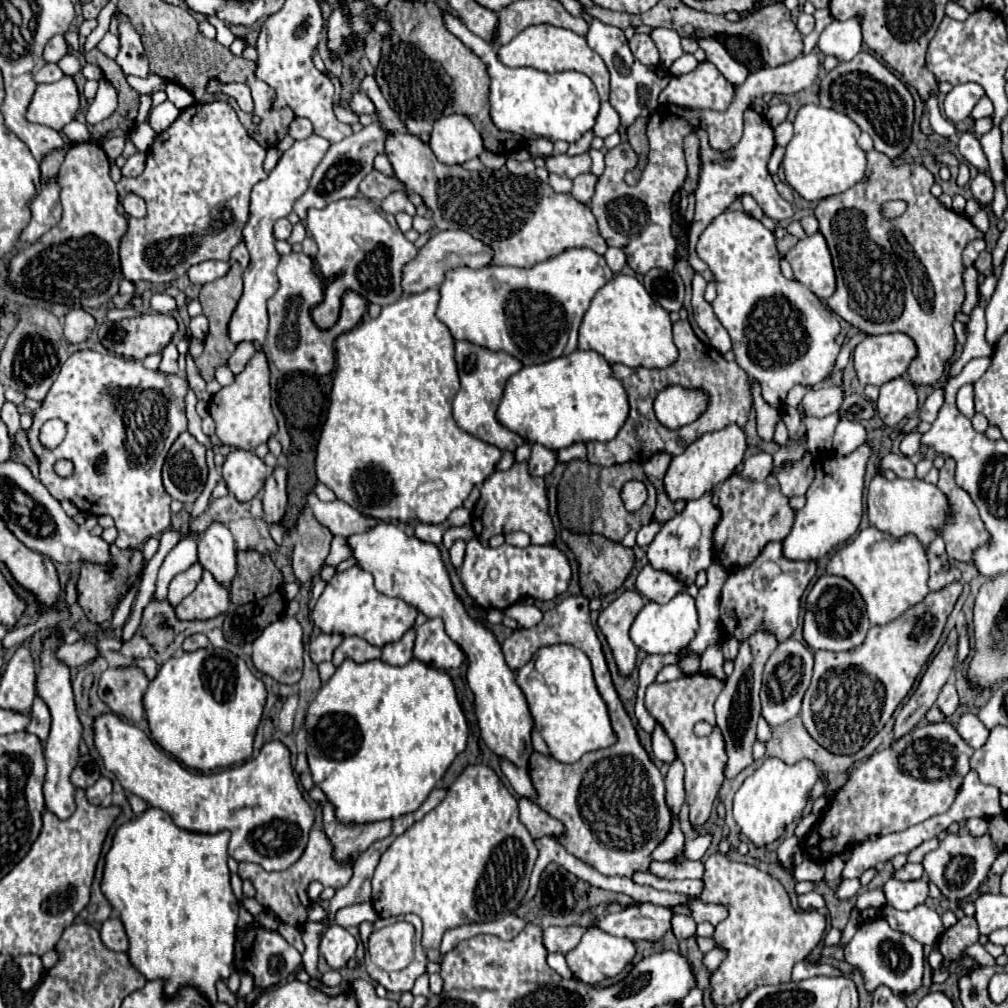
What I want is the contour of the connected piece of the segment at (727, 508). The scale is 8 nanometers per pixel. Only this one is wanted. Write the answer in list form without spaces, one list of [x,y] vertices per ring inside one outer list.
[[[739,474],[729,476],[715,490],[715,504],[721,508],[721,522],[715,528],[715,558],[729,570],[743,568],[755,560],[755,556],[763,550],[769,540],[783,540],[791,526],[795,512],[789,508],[787,498],[779,492],[779,484],[775,476],[767,476],[763,482],[743,480]]]

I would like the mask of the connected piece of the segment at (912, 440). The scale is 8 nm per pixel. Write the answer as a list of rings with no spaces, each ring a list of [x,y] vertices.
[[[907,434],[907,436],[903,436],[903,440],[901,440],[901,454],[913,456],[919,450],[919,446],[921,446],[919,438],[921,438],[921,434]]]

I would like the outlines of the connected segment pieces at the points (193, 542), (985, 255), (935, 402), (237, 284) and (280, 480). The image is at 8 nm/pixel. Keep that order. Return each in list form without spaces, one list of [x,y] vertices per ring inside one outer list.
[[[187,534],[165,558],[165,562],[161,564],[159,570],[159,578],[157,578],[157,590],[155,590],[155,598],[163,600],[167,596],[167,586],[169,582],[185,572],[191,564],[197,562],[197,536],[195,534]]]
[[[981,252],[977,262],[975,262],[975,270],[981,274],[981,276],[989,276],[993,272],[993,262],[991,262],[991,252]]]
[[[937,388],[925,400],[923,408],[919,410],[919,418],[921,420],[927,420],[927,422],[933,422],[937,418],[937,414],[939,414],[939,408],[941,406],[943,406],[943,388]]]
[[[231,260],[231,270],[223,278],[209,282],[209,284],[203,284],[203,288],[199,292],[199,302],[203,306],[203,314],[209,318],[209,334],[205,338],[205,350],[195,360],[195,364],[197,364],[197,368],[201,370],[201,374],[207,382],[213,378],[215,366],[225,364],[227,356],[231,356],[231,352],[235,350],[235,344],[229,340],[229,320],[231,320],[231,314],[233,314],[239,298],[241,298],[241,290],[243,290],[241,274],[243,274],[243,268],[239,266],[239,262]]]
[[[275,468],[273,474],[265,482],[265,494],[263,494],[263,510],[265,510],[265,522],[267,524],[279,524],[285,506],[287,506],[287,472],[283,468]]]

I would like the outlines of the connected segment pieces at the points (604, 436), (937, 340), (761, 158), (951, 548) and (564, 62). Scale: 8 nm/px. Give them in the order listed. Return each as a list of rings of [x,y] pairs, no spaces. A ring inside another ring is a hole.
[[[575,350],[571,356],[559,356],[545,364],[523,366],[517,374],[513,374],[507,380],[501,404],[497,408],[497,420],[505,428],[517,432],[521,438],[529,442],[537,442],[555,450],[571,446],[573,442],[613,440],[621,430],[627,414],[629,402],[623,384],[613,376],[609,362],[593,350]]]
[[[871,150],[867,152],[865,196],[850,196],[848,191],[821,200],[815,208],[815,218],[819,220],[819,230],[827,240],[837,278],[837,290],[831,298],[827,298],[827,306],[863,334],[905,332],[907,336],[911,336],[917,344],[917,356],[911,362],[907,374],[915,386],[937,384],[945,372],[947,362],[955,354],[957,340],[953,332],[953,322],[955,314],[961,312],[961,304],[965,300],[965,288],[961,278],[965,266],[961,260],[961,252],[967,246],[967,242],[985,236],[965,216],[943,208],[939,200],[933,198],[933,194],[929,192],[933,182],[935,180],[931,172],[923,166],[895,166],[887,156],[883,156],[877,150]],[[889,200],[903,200],[907,204],[907,210],[893,220],[885,218],[881,208]]]
[[[753,108],[745,110],[745,132],[741,142],[731,148],[725,154],[719,154],[715,150],[709,148],[707,144],[707,132],[703,128],[697,130],[697,136],[701,140],[701,174],[699,174],[699,186],[695,190],[695,216],[691,220],[691,230],[689,230],[689,264],[691,268],[701,274],[707,282],[713,280],[711,270],[707,268],[707,264],[695,254],[695,244],[699,234],[703,232],[703,228],[715,218],[719,216],[719,212],[725,212],[727,206],[741,194],[751,194],[755,198],[755,202],[761,206],[761,210],[765,212],[765,216],[781,222],[781,220],[789,220],[793,218],[793,206],[789,202],[785,202],[777,190],[775,184],[771,180],[771,174],[767,170],[767,162],[771,158],[771,152],[775,148],[775,132],[769,126],[769,122],[765,120],[765,116],[761,116],[759,112],[755,112]]]
[[[947,458],[947,460],[945,460],[945,466],[939,470],[939,482],[937,482],[937,486],[939,486],[939,490],[949,498],[949,504],[953,506],[953,510],[955,510],[957,516],[955,516],[955,522],[949,524],[949,526],[943,530],[943,540],[945,540],[945,544],[947,544],[947,554],[949,554],[949,558],[973,566],[973,556],[975,556],[975,552],[977,552],[981,546],[987,546],[987,544],[991,542],[991,534],[987,532],[987,528],[985,528],[985,524],[983,524],[981,516],[979,516],[979,510],[977,510],[975,502],[971,500],[971,496],[969,496],[963,488],[959,488],[959,486],[955,484],[955,476],[953,476],[953,474],[955,474],[955,462],[953,462],[951,458]]]
[[[537,24],[537,26],[529,26],[523,32],[519,32],[509,44],[499,48],[499,60],[505,66],[517,68],[517,66],[531,66],[543,72],[565,72],[565,70],[575,70],[575,72],[583,72],[587,74],[593,84],[597,86],[601,100],[609,98],[609,72],[605,68],[605,62],[601,60],[599,54],[595,54],[589,46],[587,40],[567,28],[557,28],[551,24]]]

